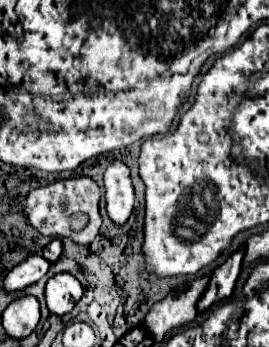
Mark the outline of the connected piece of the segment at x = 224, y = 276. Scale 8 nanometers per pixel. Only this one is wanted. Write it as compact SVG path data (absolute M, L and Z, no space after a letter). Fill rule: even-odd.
M240 248L238 252L234 252L222 266L218 266L204 290L204 294L200 296L198 300L198 312L206 312L210 306L214 304L220 304L222 300L230 298L232 292L234 292L234 284L238 280L238 274L240 274L240 264L242 264L242 256L244 256L244 250Z

